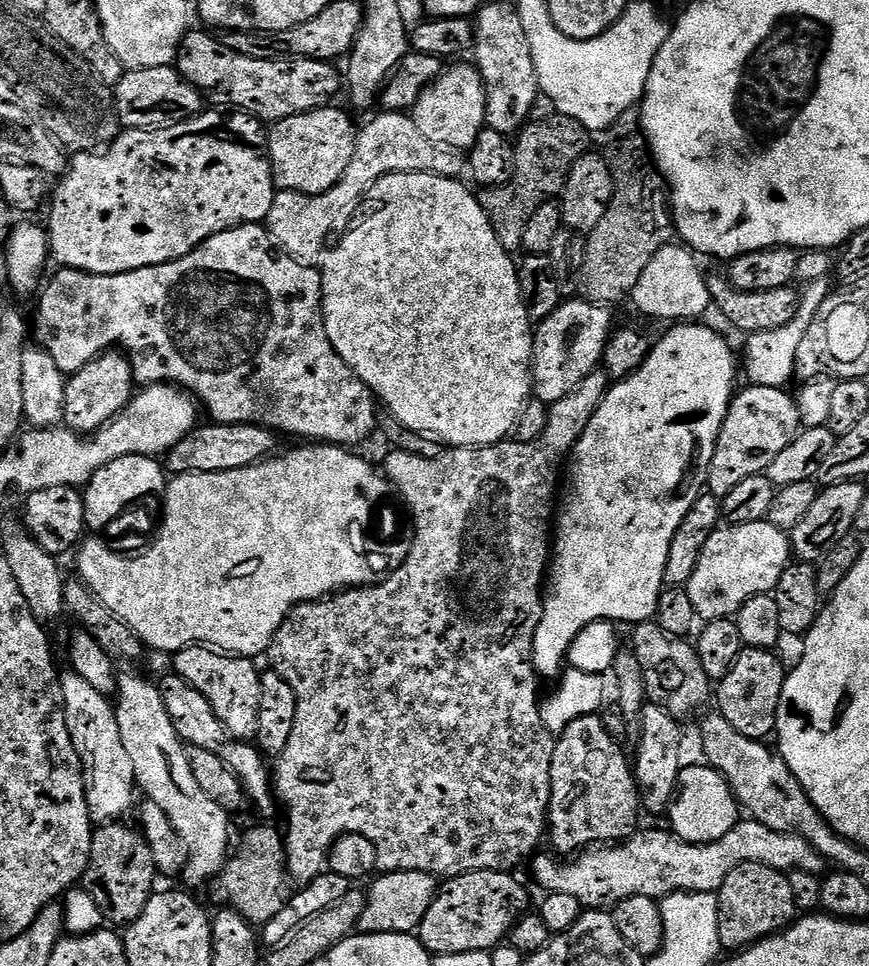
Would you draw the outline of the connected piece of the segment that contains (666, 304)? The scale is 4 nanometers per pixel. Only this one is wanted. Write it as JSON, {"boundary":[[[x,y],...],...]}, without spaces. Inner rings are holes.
{"boundary":[[[676,242],[667,244],[650,258],[646,270],[642,270],[642,278],[638,278],[638,286],[634,286],[630,304],[642,315],[653,316],[656,320],[698,319],[707,308],[713,307],[708,281],[705,273],[700,273],[699,262],[687,247]]]}

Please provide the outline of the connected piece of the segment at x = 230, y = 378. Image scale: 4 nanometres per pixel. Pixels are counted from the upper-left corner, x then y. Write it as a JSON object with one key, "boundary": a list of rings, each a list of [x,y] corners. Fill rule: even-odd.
{"boundary":[[[263,223],[237,224],[235,228],[222,234],[214,234],[206,242],[199,244],[193,252],[186,254],[180,260],[171,260],[158,266],[146,266],[142,270],[130,270],[126,274],[90,274],[82,270],[61,267],[60,273],[52,281],[43,285],[39,293],[40,305],[36,308],[36,324],[34,320],[34,340],[37,345],[54,358],[58,370],[71,374],[82,370],[97,356],[109,351],[113,346],[119,346],[132,363],[132,379],[137,385],[174,384],[184,391],[192,393],[217,424],[259,424],[273,433],[289,432],[292,436],[308,436],[309,441],[341,446],[356,446],[363,440],[368,440],[378,428],[378,401],[368,387],[342,362],[338,350],[330,342],[324,325],[324,307],[322,306],[321,269],[303,260],[295,260],[287,256],[273,244]]]}

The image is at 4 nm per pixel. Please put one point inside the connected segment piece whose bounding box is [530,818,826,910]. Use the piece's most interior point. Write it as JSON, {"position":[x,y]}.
{"position":[653,864]}

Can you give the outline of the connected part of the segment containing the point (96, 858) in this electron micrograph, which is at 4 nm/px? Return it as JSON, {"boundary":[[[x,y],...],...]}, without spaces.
{"boundary":[[[108,822],[97,827],[92,834],[88,868],[82,877],[82,891],[94,898],[94,906],[98,906],[109,925],[132,924],[146,910],[146,902],[157,887],[158,869],[148,839],[143,831],[133,828],[127,828],[124,822]]]}

